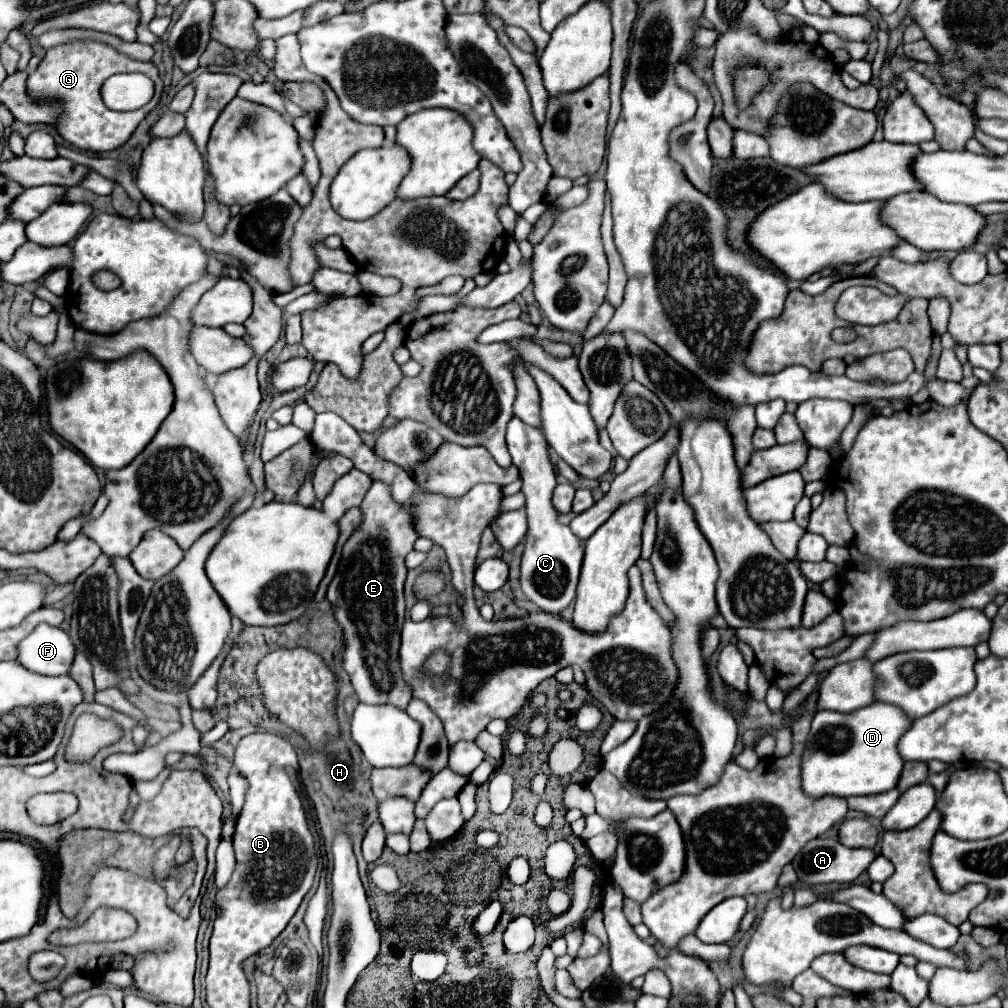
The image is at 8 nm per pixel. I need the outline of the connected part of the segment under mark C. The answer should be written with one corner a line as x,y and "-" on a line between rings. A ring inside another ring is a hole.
514,417
508,423
506,431
508,451
512,455
512,463
518,467
520,477
524,481
522,493
526,495
526,513
528,513
528,535
526,549
522,555
522,573
520,585
524,595
536,603
546,613
562,613
576,597
576,585
580,577
580,567
584,559
584,541
572,533
568,525
562,525
556,517
556,509
552,505
552,491
556,487
554,465
548,457
548,445
542,429
530,427

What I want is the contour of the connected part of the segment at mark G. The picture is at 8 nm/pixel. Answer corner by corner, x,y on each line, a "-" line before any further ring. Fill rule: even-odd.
72,41
66,45
58,45
46,51
44,59
36,67
34,73
28,75
26,81
26,91
30,99
56,99
58,105
62,107
62,113
58,117
56,131
60,133
62,139
66,139
70,145
82,149
82,151
112,151
122,147
134,129
140,125
140,121
158,105
160,95
162,95
162,79
158,75
158,69
148,61
136,61
130,57
120,55
116,49
96,43
96,41
-
138,71
148,75
156,83
156,93
152,101
138,109
138,111
118,112
110,111
102,97
100,97
100,87
102,83
114,75
114,73
130,73

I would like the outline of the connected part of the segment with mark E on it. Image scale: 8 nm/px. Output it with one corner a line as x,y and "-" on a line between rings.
374,481
370,491
366,493
362,505
362,521
352,533
352,537
346,541
342,549
342,559
338,565
338,571
328,585
328,601
334,607
336,619
344,633
344,671
350,675
350,681
356,689
356,695
362,703
368,705
396,705
398,709
406,709
412,691
404,683
398,663
398,649
400,649
400,633
402,623
406,617
404,607
404,581
406,581
406,555
414,549
414,541
418,539
418,533
414,529
414,517
410,511
410,503
398,503
392,499
390,485
384,481

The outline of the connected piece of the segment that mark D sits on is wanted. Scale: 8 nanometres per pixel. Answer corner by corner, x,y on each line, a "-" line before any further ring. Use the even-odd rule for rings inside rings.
872,703
852,713
818,711
812,719
810,741
802,755
802,789
810,797
838,795
876,795
896,787
904,759
898,753
898,737
902,737
912,719
894,705

